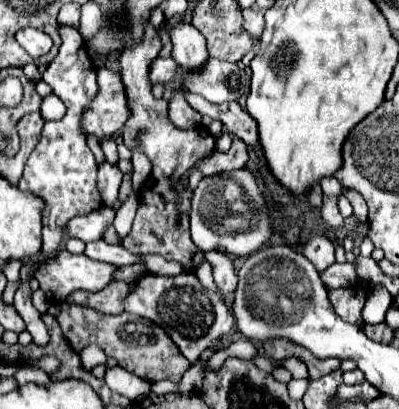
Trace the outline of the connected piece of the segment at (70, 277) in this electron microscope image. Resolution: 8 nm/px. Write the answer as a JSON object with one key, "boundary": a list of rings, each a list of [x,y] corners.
{"boundary":[[[60,250],[52,260],[34,272],[40,282],[40,290],[48,300],[64,300],[74,290],[98,292],[112,282],[114,266],[94,262],[84,254],[76,256],[68,250]]]}

